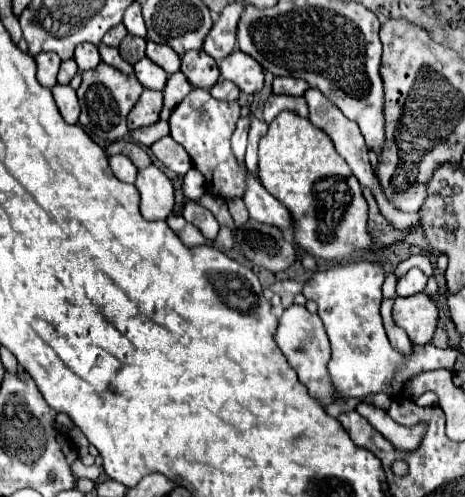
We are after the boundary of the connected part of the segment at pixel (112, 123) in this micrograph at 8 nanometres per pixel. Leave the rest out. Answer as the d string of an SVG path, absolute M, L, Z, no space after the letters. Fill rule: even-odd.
M103 61L95 69L83 71L83 83L77 89L77 97L79 97L79 105L81 105L81 117L79 117L81 127L87 133L97 135L107 141L123 139L125 135L129 135L127 115L139 101L141 93L143 93L143 85L137 81L135 75L125 75L119 69L103 63Z

